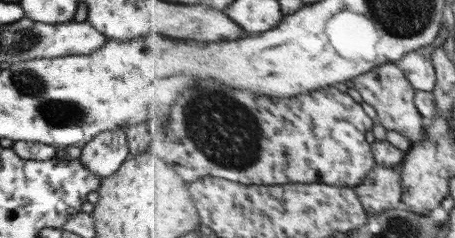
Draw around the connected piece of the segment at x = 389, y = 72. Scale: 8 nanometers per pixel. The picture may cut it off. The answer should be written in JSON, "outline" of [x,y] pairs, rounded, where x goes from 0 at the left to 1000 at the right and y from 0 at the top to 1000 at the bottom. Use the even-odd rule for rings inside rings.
{"outline":[[[870,269],[837,273],[776,332],[778,374],[796,416],[815,441],[829,475],[824,513],[846,546],[877,550],[905,597],[930,597],[934,542],[930,538],[930,479],[914,454],[916,370],[908,366],[895,311]]]}

